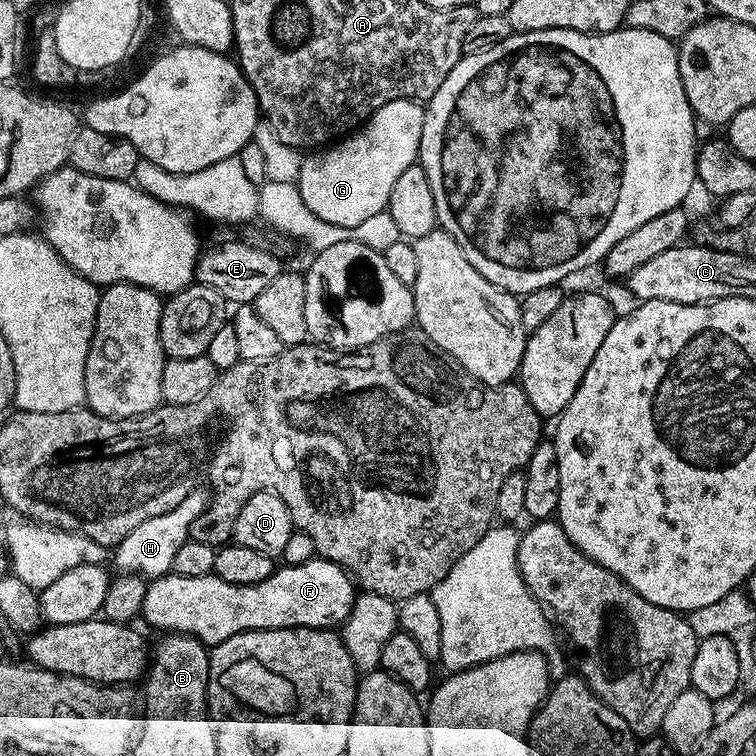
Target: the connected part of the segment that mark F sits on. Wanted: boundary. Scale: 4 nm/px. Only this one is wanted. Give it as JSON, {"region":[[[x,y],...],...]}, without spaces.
{"region":[[[319,558],[301,564],[277,567],[276,571],[270,574],[270,578],[253,584],[222,582],[222,578],[218,578],[215,574],[198,578],[169,574],[155,577],[149,583],[144,599],[142,620],[153,624],[156,628],[164,628],[160,630],[165,633],[195,636],[204,645],[215,646],[226,642],[226,638],[234,634],[260,632],[263,628],[335,629],[343,625],[351,614],[352,604],[355,603],[357,595],[357,585],[347,572],[343,572],[334,562]]]}

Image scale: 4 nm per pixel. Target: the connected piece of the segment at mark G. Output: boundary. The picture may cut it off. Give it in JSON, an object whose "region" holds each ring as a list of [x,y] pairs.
{"region":[[[395,100],[394,102],[386,102],[386,106],[382,106],[373,114],[369,120],[364,121],[355,132],[348,133],[347,136],[321,147],[319,150],[312,150],[303,157],[301,162],[301,174],[298,181],[298,187],[302,194],[302,202],[306,202],[306,206],[310,206],[313,214],[318,214],[318,218],[324,219],[325,222],[334,222],[334,226],[346,226],[353,228],[358,226],[358,222],[366,222],[366,218],[371,218],[373,214],[385,211],[390,198],[390,190],[394,190],[394,182],[402,175],[402,170],[406,170],[406,166],[417,163],[420,154],[420,139],[422,138],[422,122],[424,121],[425,105],[415,100]]]}

